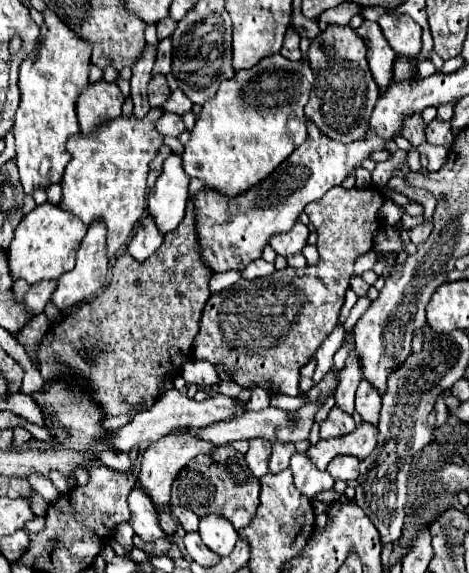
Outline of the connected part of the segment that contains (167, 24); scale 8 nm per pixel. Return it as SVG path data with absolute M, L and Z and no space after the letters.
M165 17L163 21L159 21L157 23L157 37L159 37L159 41L163 41L165 37L171 37L171 33L175 31L175 19L171 19L171 17Z

